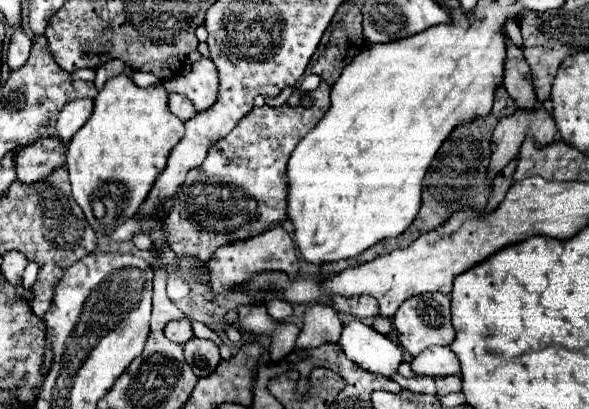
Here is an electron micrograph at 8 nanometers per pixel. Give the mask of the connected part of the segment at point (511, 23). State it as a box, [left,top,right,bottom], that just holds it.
[505,20,523,47]

